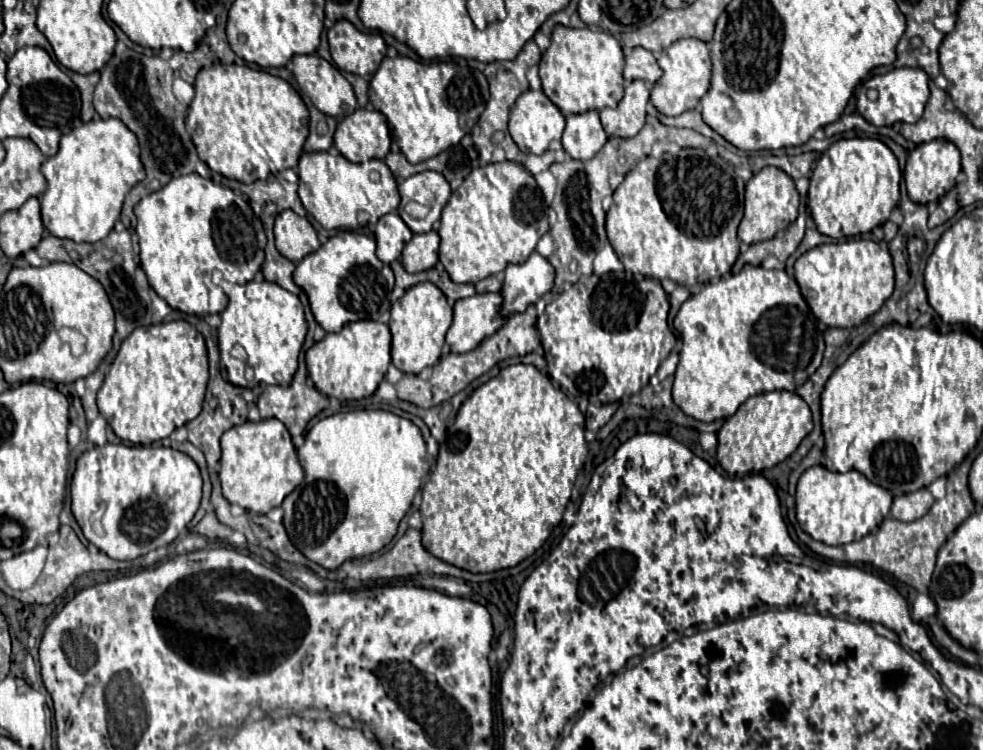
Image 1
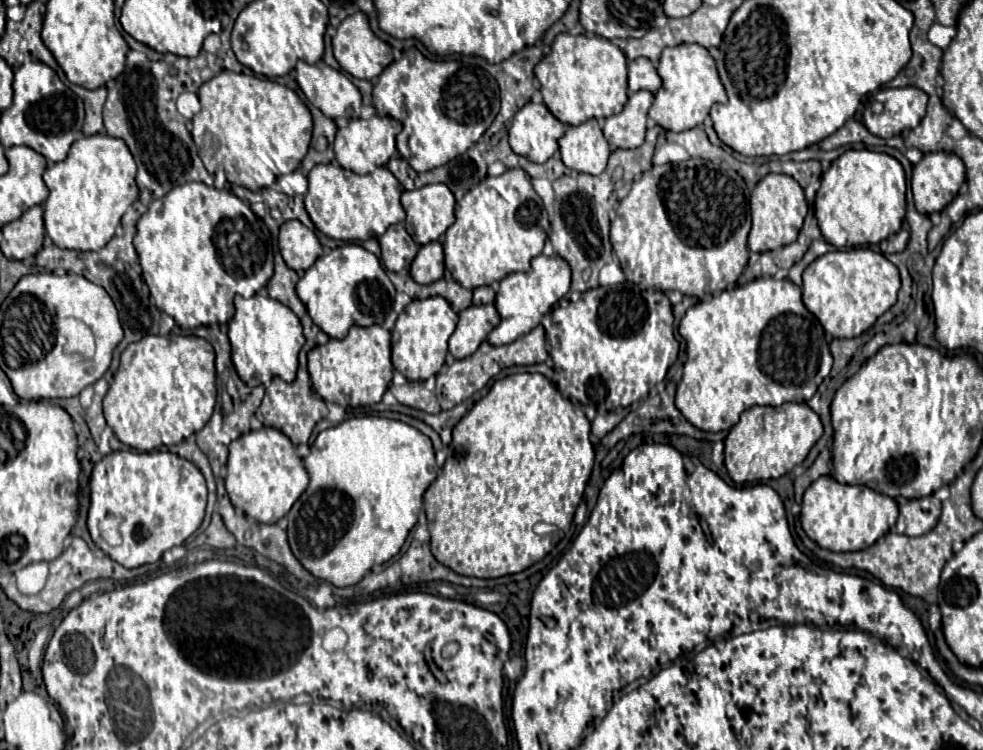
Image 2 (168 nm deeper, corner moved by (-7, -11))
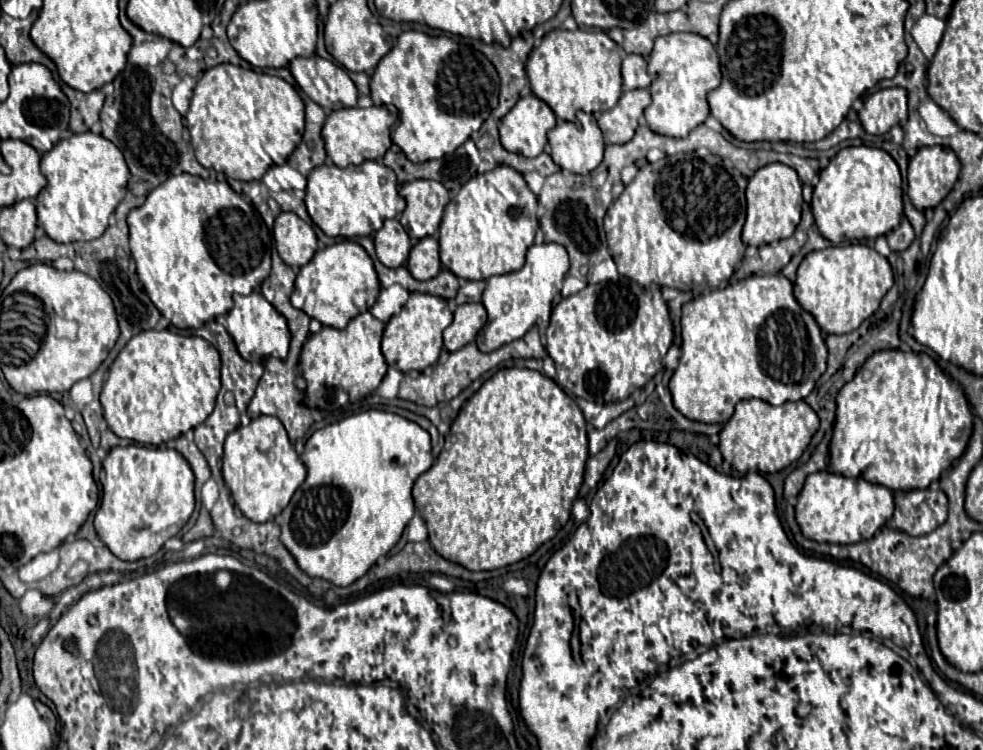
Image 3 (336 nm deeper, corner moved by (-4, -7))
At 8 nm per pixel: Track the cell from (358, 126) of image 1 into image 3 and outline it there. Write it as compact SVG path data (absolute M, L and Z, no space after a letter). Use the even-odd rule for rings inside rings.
M393 105L371 106L371 108L341 108L333 110L321 130L325 152L331 162L339 168L361 164L365 160L381 160L391 146L391 128L398 121L398 110Z

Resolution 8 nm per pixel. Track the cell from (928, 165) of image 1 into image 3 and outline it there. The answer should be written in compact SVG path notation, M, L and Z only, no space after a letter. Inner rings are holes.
M927 146L909 160L909 198L917 210L935 208L959 178L961 164L951 148Z

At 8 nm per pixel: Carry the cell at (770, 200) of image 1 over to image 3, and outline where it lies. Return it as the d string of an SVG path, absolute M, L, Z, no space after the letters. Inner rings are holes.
M773 162L771 166L759 168L747 184L746 220L742 229L742 241L746 246L761 246L763 242L773 242L789 238L801 218L802 183L791 166Z

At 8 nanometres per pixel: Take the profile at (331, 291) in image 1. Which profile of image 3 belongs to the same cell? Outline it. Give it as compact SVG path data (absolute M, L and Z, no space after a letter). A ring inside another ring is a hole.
M345 240L337 242L333 246L327 246L325 250L319 250L309 264L305 264L295 280L295 288L291 294L291 304L311 318L319 320L323 326L333 326L333 328L345 328L347 322L361 314L363 310L369 310L377 294L381 290L381 284L377 280L373 262L369 254L365 252L363 246L357 242ZM361 294L361 306L357 302L357 296ZM365 298L365 304L363 304Z

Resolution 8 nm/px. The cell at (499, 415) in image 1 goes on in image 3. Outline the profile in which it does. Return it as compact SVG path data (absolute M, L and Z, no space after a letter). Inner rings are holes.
M501 368L463 404L463 408L459 410L457 418L451 424L451 432L445 436L445 446L437 456L435 464L425 474L421 474L413 486L415 508L419 510L419 514L423 516L429 528L429 542L433 544L437 554L441 554L449 562L465 566L467 570L503 568L507 564L515 564L531 556L541 544L551 540L561 526L567 524L571 516L571 504L579 494L579 486L583 482L583 470L589 456L586 420L580 408L576 406L578 406L577 403L567 396L549 376L543 376L541 372L535 372L529 368Z

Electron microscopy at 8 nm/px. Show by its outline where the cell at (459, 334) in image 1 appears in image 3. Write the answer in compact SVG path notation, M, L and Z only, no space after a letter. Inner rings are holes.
M461 304L455 310L453 322L443 330L445 348L455 352L465 344L473 342L477 332L485 326L485 306L483 304Z

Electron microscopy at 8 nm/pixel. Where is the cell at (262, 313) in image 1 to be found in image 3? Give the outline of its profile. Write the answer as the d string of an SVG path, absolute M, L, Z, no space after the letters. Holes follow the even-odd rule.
M235 294L233 300L235 306L227 314L227 330L233 336L239 354L245 360L253 360L253 362L263 362L269 356L277 356L283 360L289 350L287 320L261 294L249 294L249 296Z

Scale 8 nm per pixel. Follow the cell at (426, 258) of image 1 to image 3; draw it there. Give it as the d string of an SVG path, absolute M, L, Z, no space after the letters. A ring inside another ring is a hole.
M427 236L419 240L409 254L407 268L413 278L417 280L431 280L439 274L441 262L439 262L439 242L433 236Z

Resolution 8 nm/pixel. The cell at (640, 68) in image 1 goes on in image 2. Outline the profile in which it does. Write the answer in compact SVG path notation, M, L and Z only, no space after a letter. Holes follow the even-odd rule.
M636 58L628 64L628 86L632 92L648 90L648 92L656 94L658 88L662 86L662 78L658 76L658 72L650 60Z

